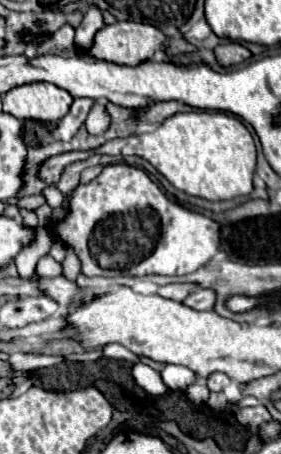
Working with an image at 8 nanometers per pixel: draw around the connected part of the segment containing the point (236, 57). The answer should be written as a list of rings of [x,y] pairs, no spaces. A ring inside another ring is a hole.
[[[231,42],[231,44],[217,46],[215,48],[215,56],[223,66],[235,66],[235,64],[241,64],[241,62],[249,60],[251,58],[251,50],[241,46],[241,44],[237,44],[237,42]]]

